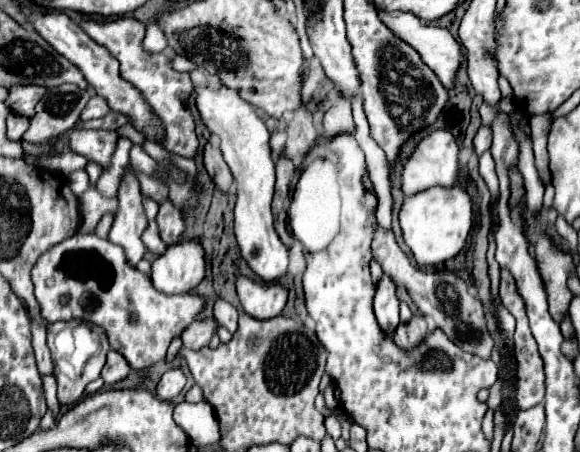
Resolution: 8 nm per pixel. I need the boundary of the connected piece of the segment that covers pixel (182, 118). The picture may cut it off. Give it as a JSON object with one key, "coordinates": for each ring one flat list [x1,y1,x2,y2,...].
{"coordinates":[[86,18,80,22,80,28,98,44,106,46,108,52,120,62,120,76,134,84,140,94,144,96,146,104,154,110,154,116,162,120,164,124,164,136,160,140,160,146,170,152,184,158,194,158,198,152,198,138,194,132,194,120,188,108,188,96,192,94,192,82,188,72,176,72,170,66,170,58,166,54,148,54,142,50,142,38,144,38,144,24,134,18,116,18,116,20,92,20]]}

